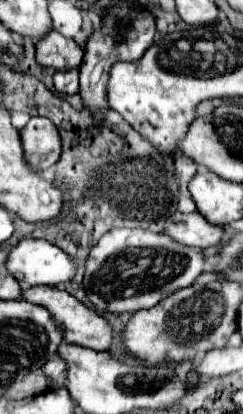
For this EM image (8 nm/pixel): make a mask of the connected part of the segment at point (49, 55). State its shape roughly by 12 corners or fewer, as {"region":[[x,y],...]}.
{"region":[[55,29],[37,41],[37,63],[69,71],[81,65],[83,49]]}

